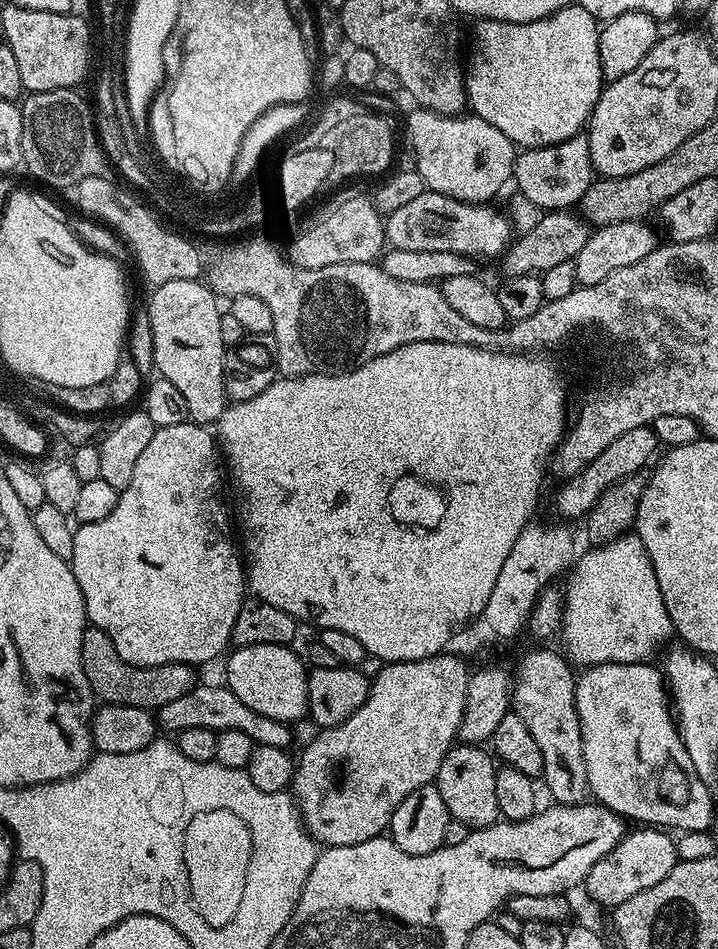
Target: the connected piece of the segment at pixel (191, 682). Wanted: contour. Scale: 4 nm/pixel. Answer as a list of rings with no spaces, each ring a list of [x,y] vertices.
[[[87,627],[82,638],[82,666],[92,687],[92,695],[105,704],[138,706],[149,710],[159,710],[166,702],[174,702],[197,687],[197,669],[191,664],[163,664],[139,668],[128,664],[114,650],[114,642],[102,628]]]

